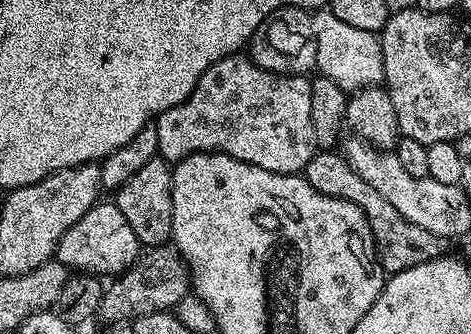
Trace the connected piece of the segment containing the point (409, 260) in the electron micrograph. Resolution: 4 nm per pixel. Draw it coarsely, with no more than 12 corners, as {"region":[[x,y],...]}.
{"region":[[321,150],[303,177],[365,210],[386,275],[442,257],[443,239],[399,216],[347,164]]}

